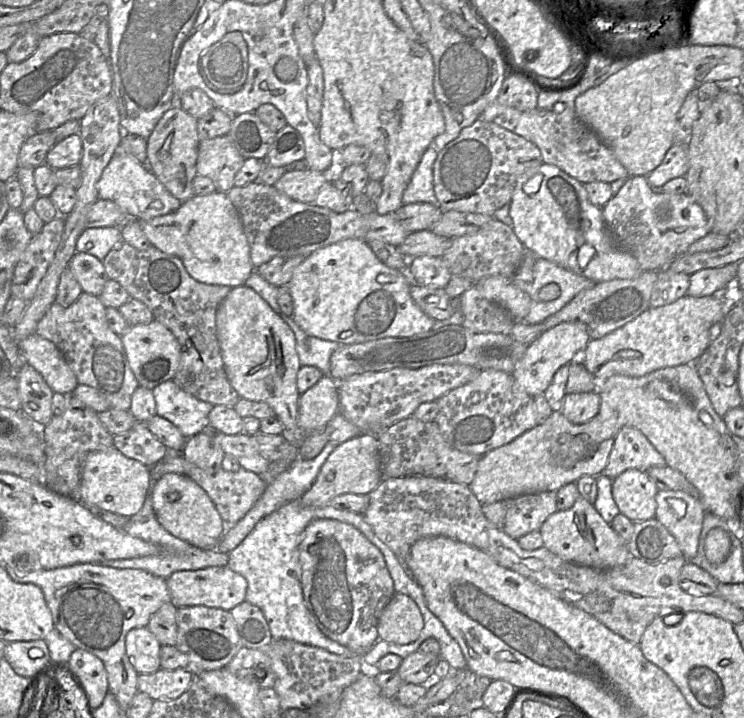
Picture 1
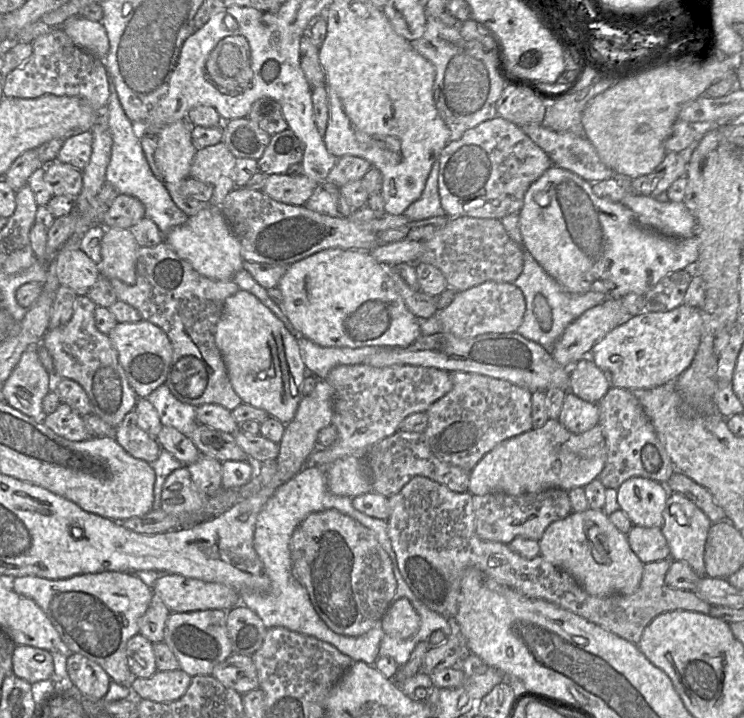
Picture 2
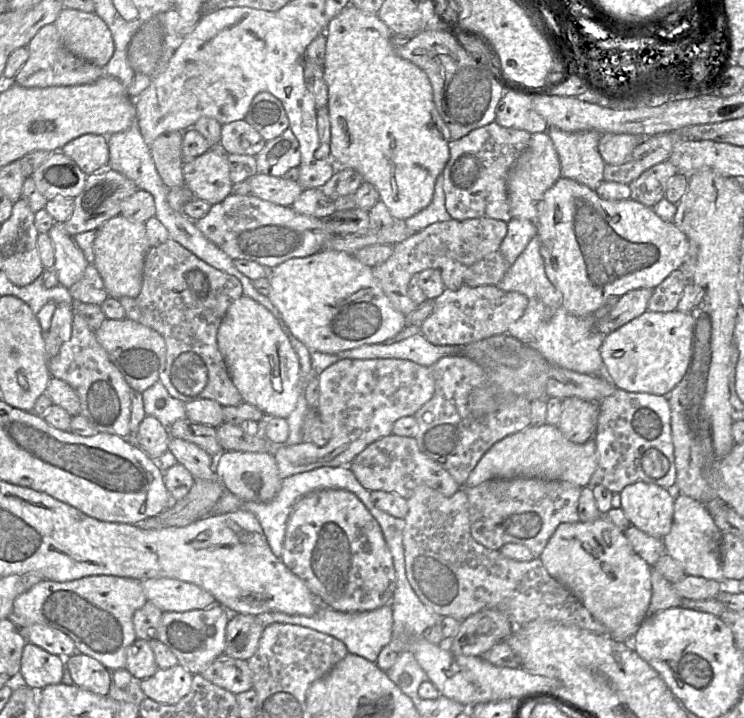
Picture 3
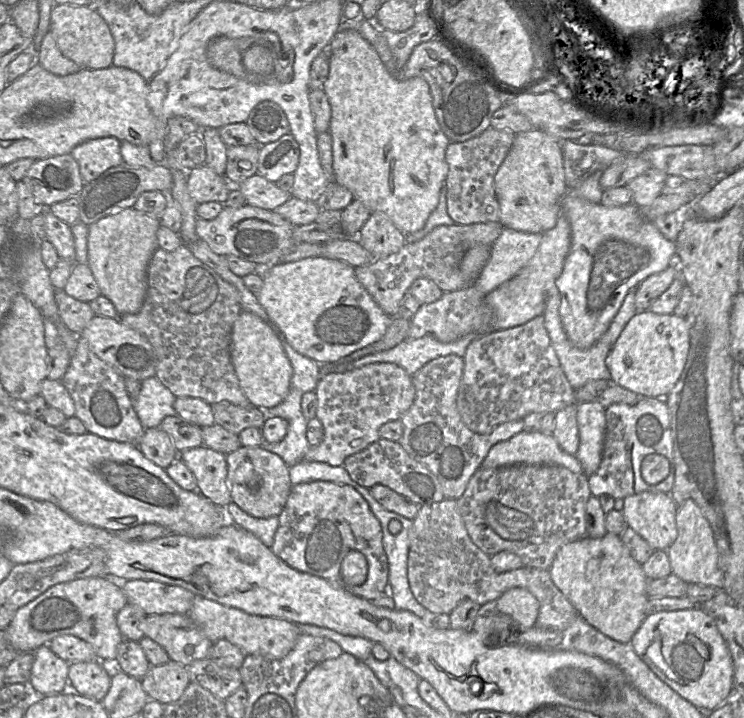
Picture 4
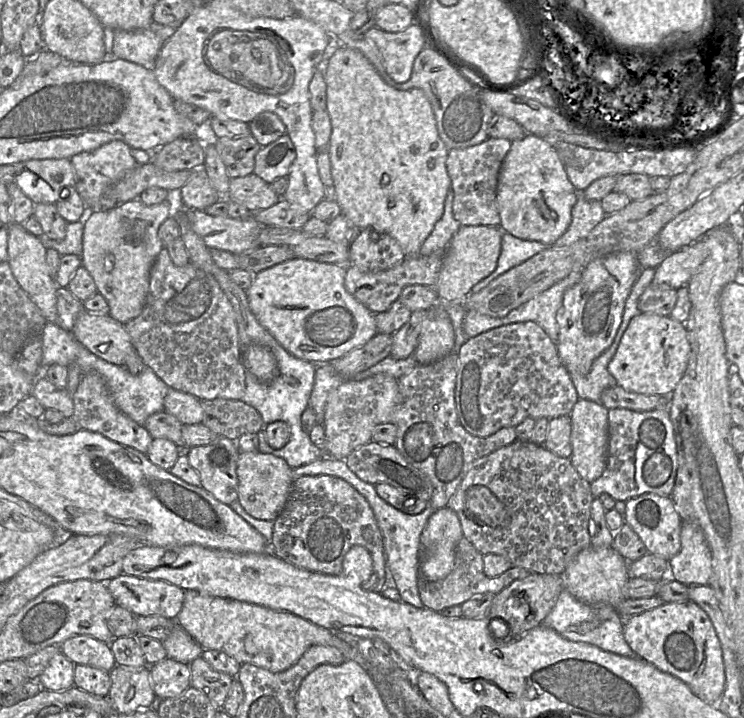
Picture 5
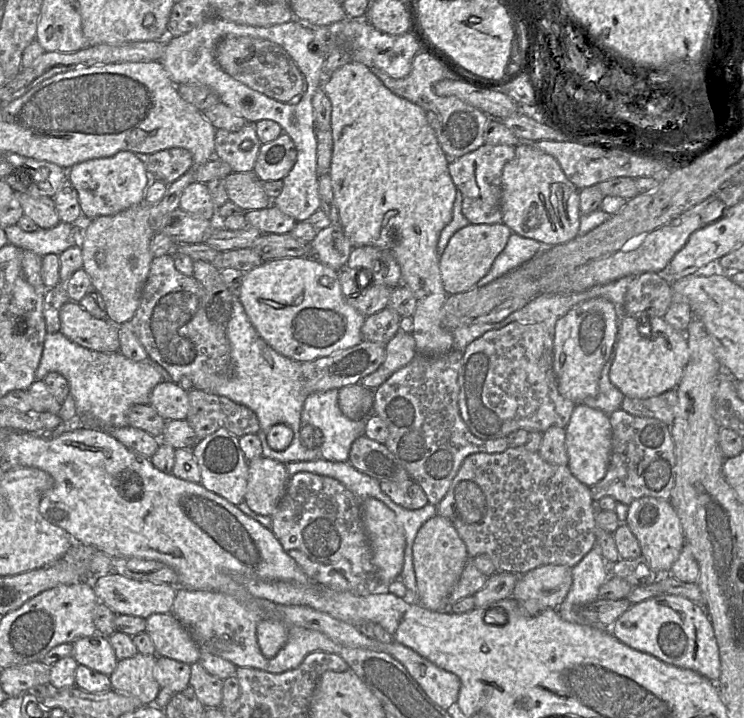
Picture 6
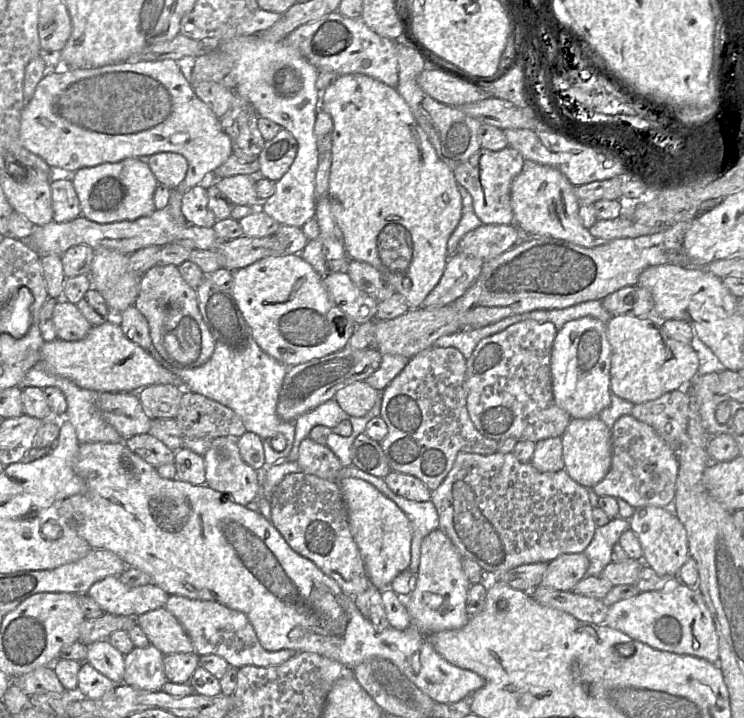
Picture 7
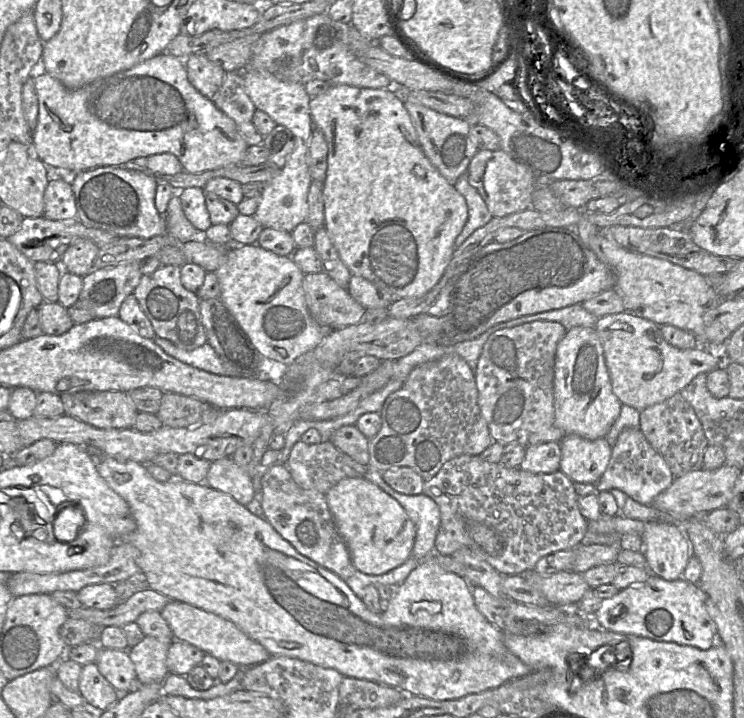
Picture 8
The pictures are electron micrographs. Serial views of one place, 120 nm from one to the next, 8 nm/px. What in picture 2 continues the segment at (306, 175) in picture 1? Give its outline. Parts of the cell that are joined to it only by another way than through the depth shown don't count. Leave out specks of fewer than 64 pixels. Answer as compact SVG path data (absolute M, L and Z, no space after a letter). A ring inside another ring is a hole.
M274 174L267 177L262 191L278 202L302 206L308 201L317 186L318 183L306 175Z

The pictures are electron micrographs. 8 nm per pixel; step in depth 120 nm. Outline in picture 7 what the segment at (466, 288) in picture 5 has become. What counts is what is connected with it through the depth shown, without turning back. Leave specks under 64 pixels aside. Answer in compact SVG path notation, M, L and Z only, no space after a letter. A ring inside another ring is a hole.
M481 225L465 234L457 252L473 255L487 261L493 259L518 243L520 230L516 225Z

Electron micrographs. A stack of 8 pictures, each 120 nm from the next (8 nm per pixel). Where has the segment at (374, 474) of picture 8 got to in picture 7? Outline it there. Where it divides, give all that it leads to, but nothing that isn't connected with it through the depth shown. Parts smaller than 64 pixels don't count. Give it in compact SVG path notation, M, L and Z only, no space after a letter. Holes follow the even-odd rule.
M354 465L342 467L336 481L340 482L345 478L358 478L372 484L406 514L411 524L411 559L408 570L414 581L419 569L422 540L439 528L439 517L434 503L431 500L416 502L398 496L386 485L383 478L366 473Z

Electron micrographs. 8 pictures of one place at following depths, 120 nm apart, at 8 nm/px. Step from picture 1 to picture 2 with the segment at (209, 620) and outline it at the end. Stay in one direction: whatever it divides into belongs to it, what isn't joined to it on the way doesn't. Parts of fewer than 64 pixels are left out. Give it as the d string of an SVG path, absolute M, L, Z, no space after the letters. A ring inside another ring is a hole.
M227 611L171 612L165 626L164 642L175 654L181 670L191 677L211 675L214 667L233 653L227 630Z

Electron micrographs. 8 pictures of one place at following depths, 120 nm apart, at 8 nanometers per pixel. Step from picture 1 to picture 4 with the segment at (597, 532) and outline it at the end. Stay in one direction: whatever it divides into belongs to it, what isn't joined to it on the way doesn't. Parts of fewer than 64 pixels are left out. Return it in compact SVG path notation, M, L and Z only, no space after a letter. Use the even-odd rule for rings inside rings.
M607 532L598 539L586 536L562 546L548 571L553 583L576 608L578 614L613 640L630 643L649 614L649 580L642 565L636 562L616 534Z

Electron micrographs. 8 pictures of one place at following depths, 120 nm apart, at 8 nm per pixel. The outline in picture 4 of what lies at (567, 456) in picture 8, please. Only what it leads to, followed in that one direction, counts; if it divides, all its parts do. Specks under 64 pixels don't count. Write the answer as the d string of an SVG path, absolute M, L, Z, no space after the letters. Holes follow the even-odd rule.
M597 402L578 403L577 424L579 447L575 456L583 473L590 476L597 471L602 460L606 433L605 408Z

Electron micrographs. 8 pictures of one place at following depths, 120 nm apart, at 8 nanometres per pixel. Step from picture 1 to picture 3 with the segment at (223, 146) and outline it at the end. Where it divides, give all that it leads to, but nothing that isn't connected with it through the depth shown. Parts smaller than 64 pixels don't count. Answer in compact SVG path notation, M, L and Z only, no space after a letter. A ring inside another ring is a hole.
M211 148L190 162L184 163L185 186L196 199L210 205L222 202L232 194L228 155L220 148Z

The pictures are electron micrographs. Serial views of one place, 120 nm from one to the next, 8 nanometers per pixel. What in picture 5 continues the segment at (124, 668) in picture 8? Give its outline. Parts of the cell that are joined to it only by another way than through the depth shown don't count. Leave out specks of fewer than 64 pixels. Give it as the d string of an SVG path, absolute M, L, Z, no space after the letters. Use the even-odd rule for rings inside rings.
M76 635L59 645L61 653L74 664L92 666L110 672L116 661L110 644L89 635Z

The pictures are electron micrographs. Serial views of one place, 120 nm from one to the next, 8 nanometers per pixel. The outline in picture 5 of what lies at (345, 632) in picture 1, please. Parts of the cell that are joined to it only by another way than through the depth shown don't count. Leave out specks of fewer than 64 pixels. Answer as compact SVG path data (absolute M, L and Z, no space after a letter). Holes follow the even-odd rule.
M330 475L295 477L282 511L273 521L273 533L269 549L282 560L301 569L326 575L339 575L345 554L353 546L364 547L373 560L373 572L361 585L365 591L381 593L385 588L386 558L382 533L368 501L348 482Z

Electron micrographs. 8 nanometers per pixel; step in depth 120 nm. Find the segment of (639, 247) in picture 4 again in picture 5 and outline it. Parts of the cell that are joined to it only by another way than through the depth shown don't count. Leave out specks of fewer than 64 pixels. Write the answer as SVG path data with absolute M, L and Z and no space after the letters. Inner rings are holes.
M613 253L588 263L581 271L580 280L565 291L562 305L556 313L559 327L556 348L569 374L586 375L590 371L593 361L612 344L622 320L625 301L638 279L641 269L637 253Z

